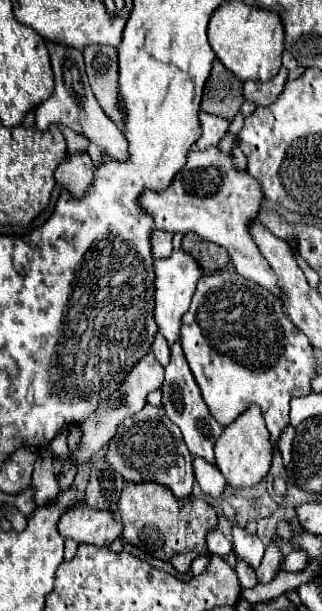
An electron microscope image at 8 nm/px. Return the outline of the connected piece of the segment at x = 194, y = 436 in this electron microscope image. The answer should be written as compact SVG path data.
M179 340L171 346L171 362L165 368L165 380L163 380L163 386L161 386L161 394L163 394L165 414L183 432L183 440L185 440L189 452L193 456L201 456L201 458L205 458L209 462L215 462L215 458L213 458L213 444L221 436L223 426L219 426L215 422L215 418L211 416L211 412L207 410L207 404L203 402L199 386L193 380L191 368L187 366L187 360L185 360L185 354L181 350L181 342Z

